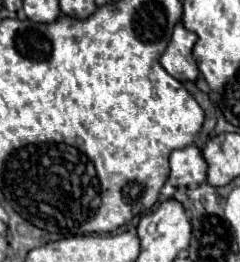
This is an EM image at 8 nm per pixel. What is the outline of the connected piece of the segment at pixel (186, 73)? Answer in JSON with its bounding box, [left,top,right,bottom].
[160,22,198,82]

